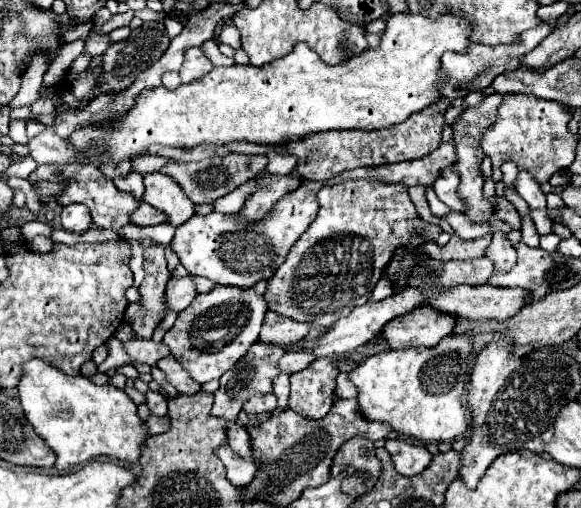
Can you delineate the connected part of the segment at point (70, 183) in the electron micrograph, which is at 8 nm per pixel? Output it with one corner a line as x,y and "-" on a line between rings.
92,163
86,165
66,165
66,167
56,167
56,165
40,165
34,173
30,173
28,181
34,185
36,181
58,181
64,185
62,193
54,197
54,201
62,207
72,205
72,203
82,203
90,209
92,221
96,227
100,229
112,229
112,231
120,231
126,223
128,223
128,215
138,207
138,199
134,199
132,195
124,195
122,191
116,189
116,185
104,177
100,173
98,167
94,167

